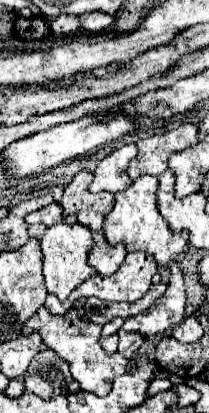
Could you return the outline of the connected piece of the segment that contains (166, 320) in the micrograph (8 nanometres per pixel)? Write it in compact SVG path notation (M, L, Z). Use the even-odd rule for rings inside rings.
M178 264L170 266L170 282L164 296L160 296L148 310L130 316L124 320L122 330L138 332L144 338L150 338L160 332L170 332L184 320L184 280Z

